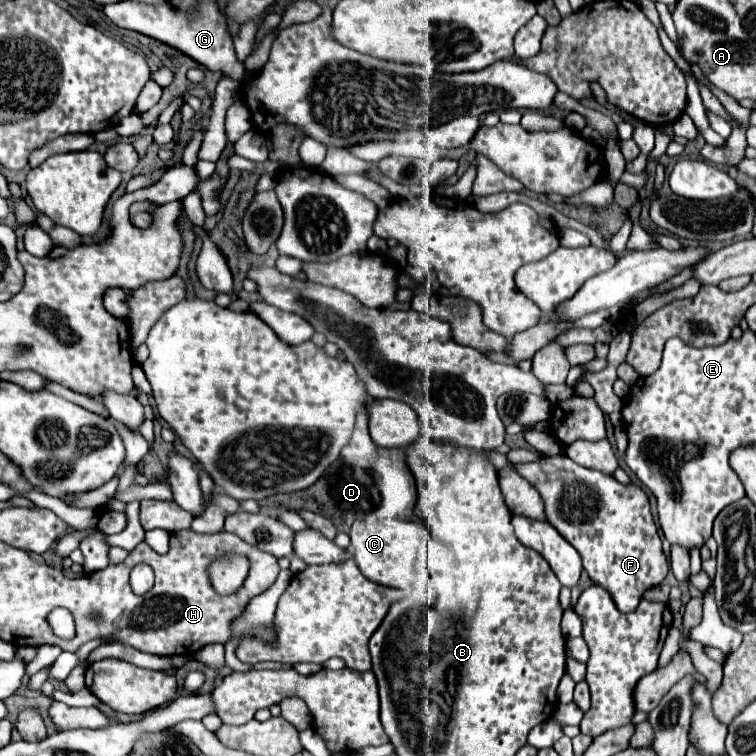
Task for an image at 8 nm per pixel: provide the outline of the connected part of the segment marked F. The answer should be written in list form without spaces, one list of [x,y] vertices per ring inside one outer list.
[[[566,454],[560,456],[542,456],[534,464],[514,466],[528,482],[536,486],[544,500],[546,520],[578,550],[582,556],[582,568],[586,570],[592,584],[602,586],[614,600],[620,612],[632,612],[640,604],[642,594],[648,588],[660,584],[668,574],[668,560],[662,552],[662,542],[658,536],[658,528],[650,514],[650,500],[640,486],[624,486],[612,476],[606,476],[598,470],[584,468],[576,464]]]

